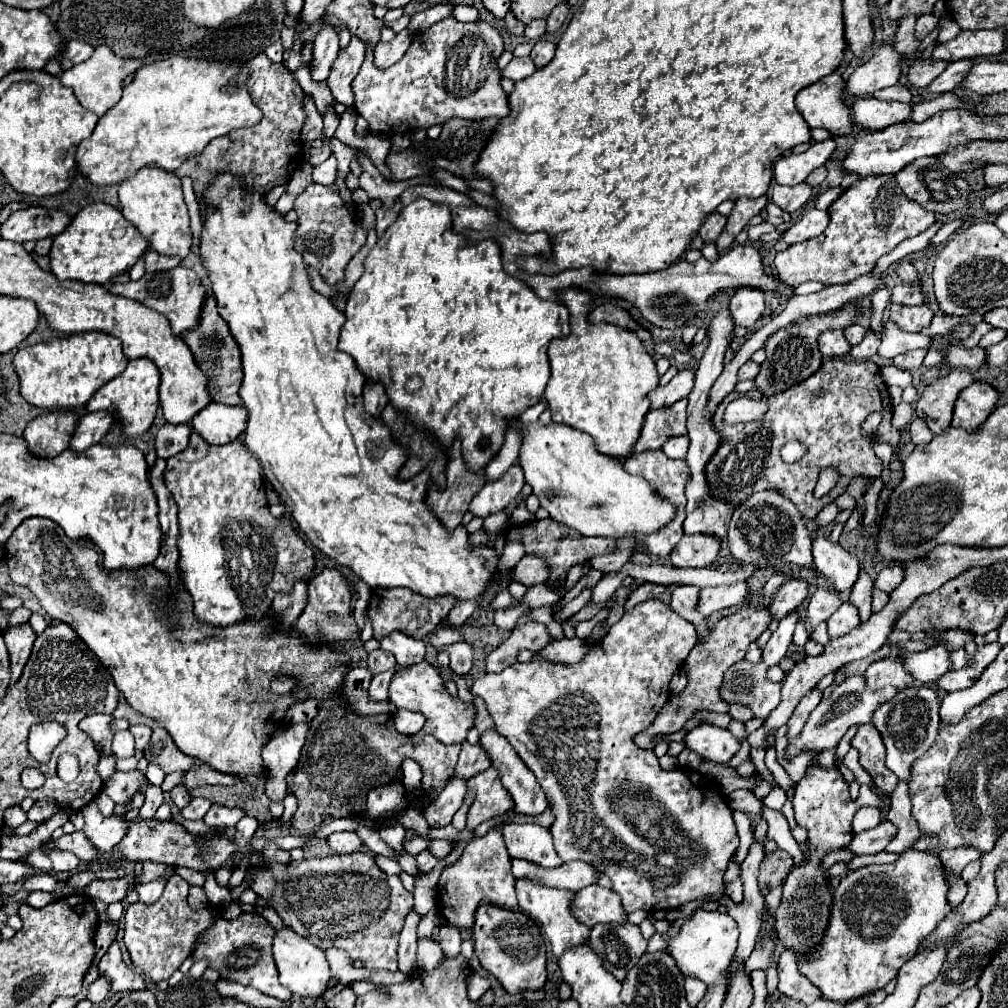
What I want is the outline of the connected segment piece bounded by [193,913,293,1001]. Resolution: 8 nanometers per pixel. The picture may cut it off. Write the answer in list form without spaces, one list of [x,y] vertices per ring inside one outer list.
[[[243,913],[235,921],[225,921],[221,915],[217,915],[215,925],[199,935],[193,953],[195,953],[195,959],[205,957],[211,967],[219,969],[221,977],[241,985],[251,985],[259,989],[261,993],[275,997],[279,1001],[289,1001],[293,993],[289,993],[289,989],[285,989],[279,983],[277,967],[271,955],[273,935],[275,935],[275,929],[257,913]]]

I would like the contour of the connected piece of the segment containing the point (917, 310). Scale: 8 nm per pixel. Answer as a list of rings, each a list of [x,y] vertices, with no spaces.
[[[891,303],[891,321],[895,321],[903,331],[917,333],[919,329],[925,329],[931,325],[933,311],[923,305],[923,307],[909,307],[909,305],[897,305]]]

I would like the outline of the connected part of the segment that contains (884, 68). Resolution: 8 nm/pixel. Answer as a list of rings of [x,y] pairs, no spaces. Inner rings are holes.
[[[879,45],[873,53],[873,57],[855,69],[855,73],[847,81],[847,91],[851,95],[863,97],[863,95],[873,95],[877,89],[891,87],[899,81],[901,75],[901,61],[903,55],[895,51],[891,45]]]

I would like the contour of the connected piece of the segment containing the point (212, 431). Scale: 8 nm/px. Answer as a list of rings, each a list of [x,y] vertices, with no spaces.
[[[209,403],[191,421],[193,431],[197,431],[207,443],[223,445],[235,441],[245,431],[247,409],[241,405],[221,405]]]

